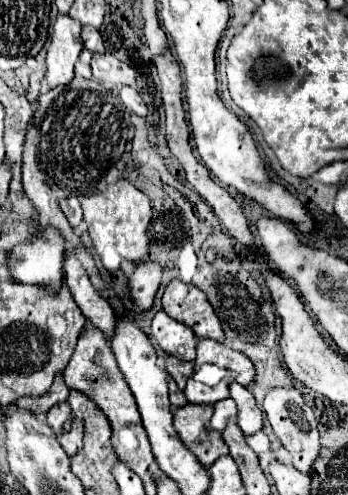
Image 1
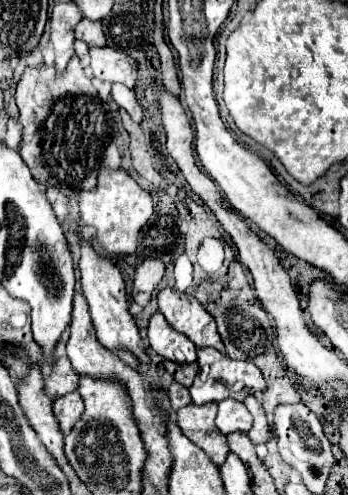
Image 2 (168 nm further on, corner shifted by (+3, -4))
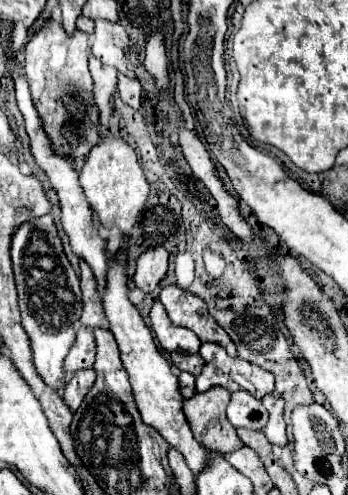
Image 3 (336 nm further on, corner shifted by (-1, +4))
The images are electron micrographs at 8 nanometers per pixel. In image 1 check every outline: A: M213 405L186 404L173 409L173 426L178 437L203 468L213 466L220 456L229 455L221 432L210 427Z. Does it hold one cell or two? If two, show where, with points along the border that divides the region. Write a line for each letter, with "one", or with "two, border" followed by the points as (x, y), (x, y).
A: one

